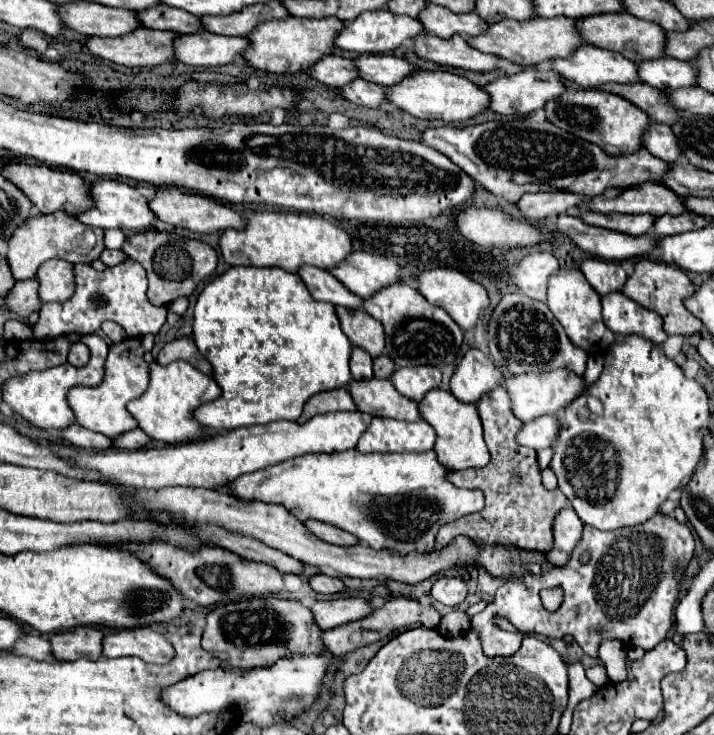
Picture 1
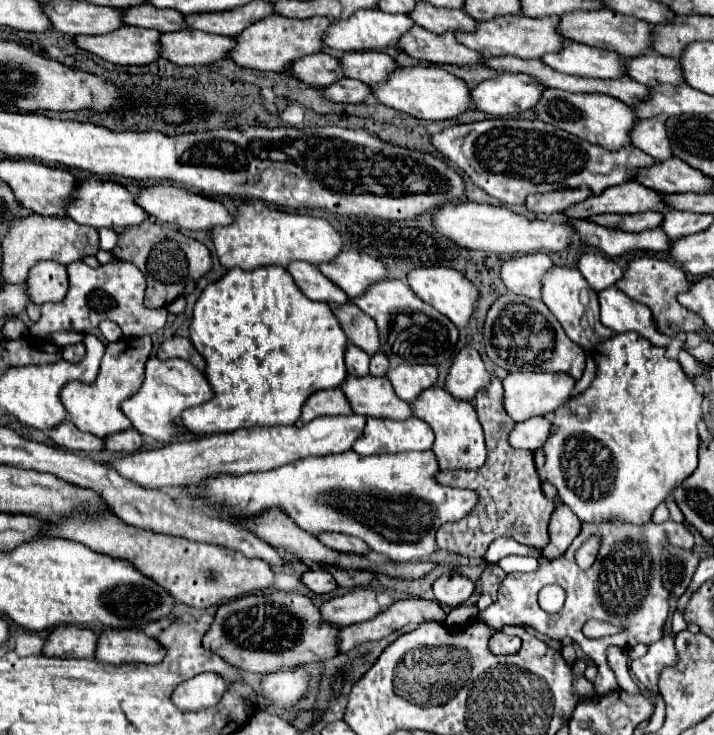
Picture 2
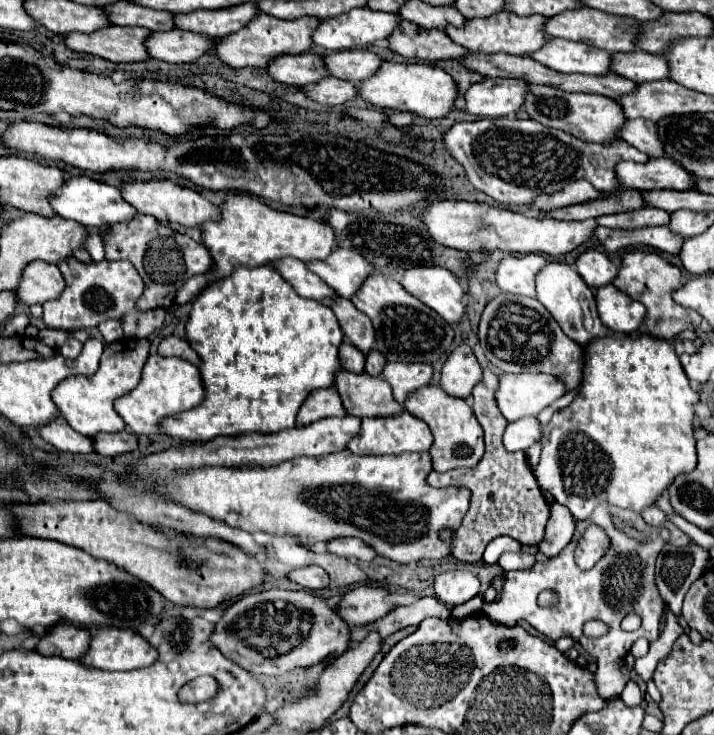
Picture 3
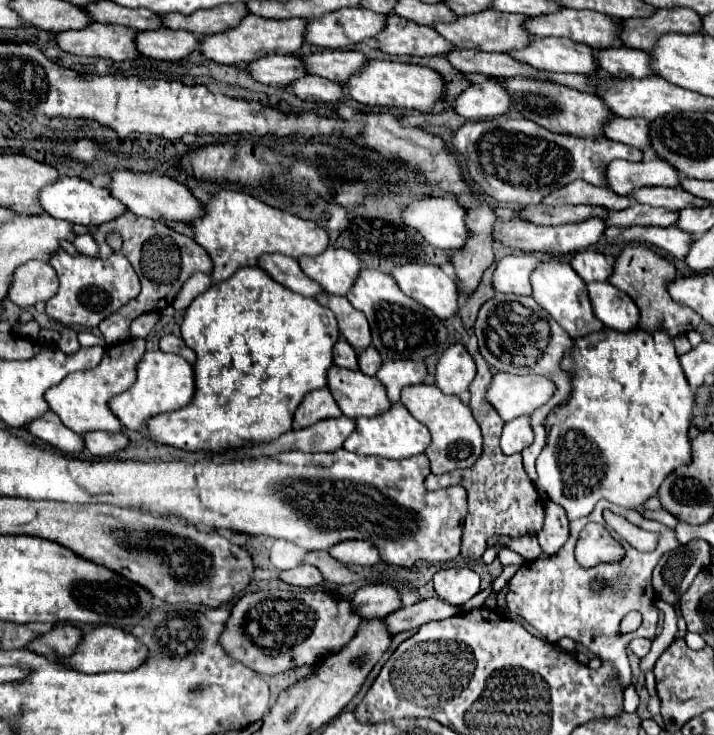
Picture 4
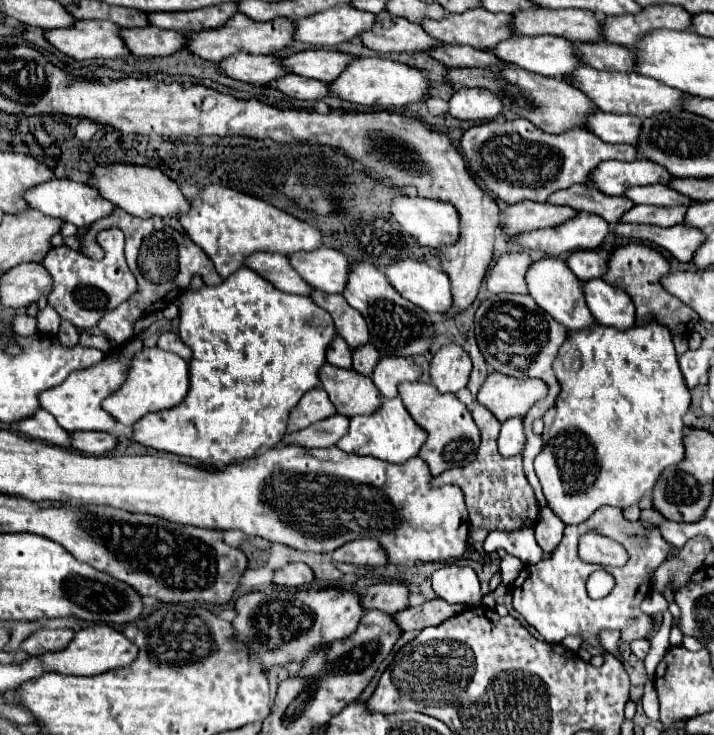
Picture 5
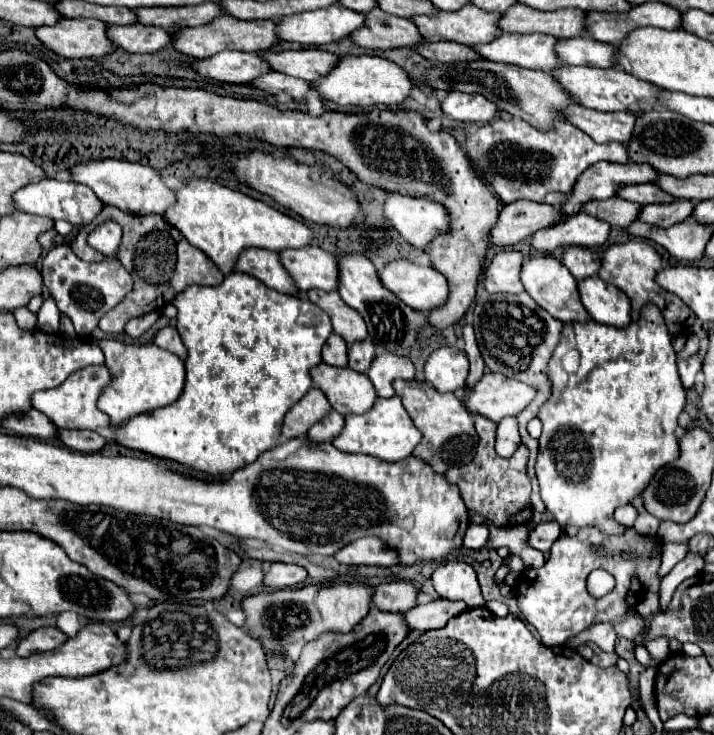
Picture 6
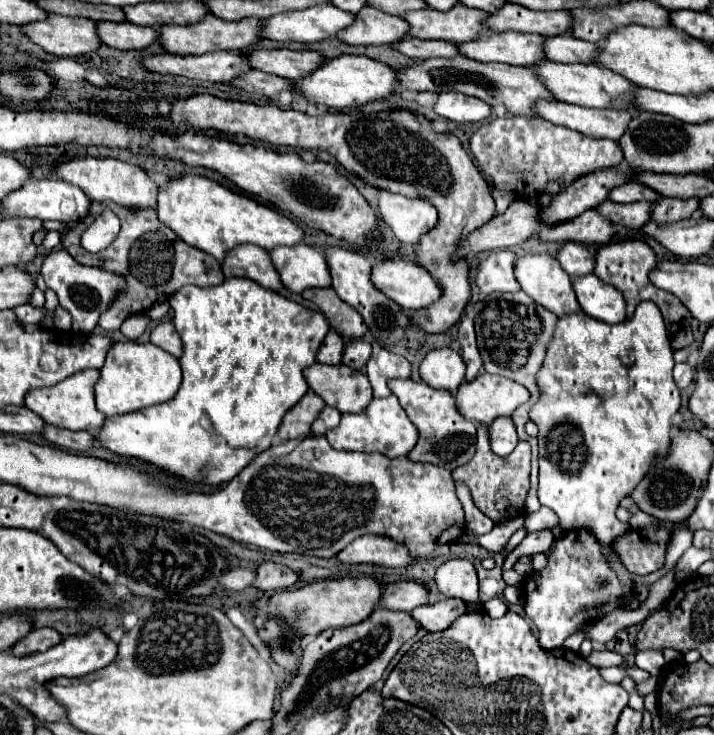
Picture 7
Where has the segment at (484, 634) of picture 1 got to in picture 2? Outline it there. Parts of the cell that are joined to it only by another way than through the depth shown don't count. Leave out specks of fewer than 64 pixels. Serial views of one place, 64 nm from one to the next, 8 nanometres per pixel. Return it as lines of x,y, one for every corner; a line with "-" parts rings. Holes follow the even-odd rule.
602,520
602,522
590,522
590,524
584,522
580,534
574,538
574,542
564,552
564,556
560,556
556,560
542,562
536,572
506,574
506,578
502,580
500,590
498,590
498,600
478,614
478,620
484,620
484,624
488,624
490,628
496,630
496,634
492,636
492,644
490,644
492,652
496,652
496,654
516,652
516,648
512,646
514,638
504,636
500,632
500,628
504,624
532,626
536,632
546,634
554,640
562,640
564,636
570,636
574,642
580,644
580,648
598,666
598,676
594,680
596,694
604,696
604,694
610,694
612,690
620,688
618,682
616,682
616,676
610,670
608,660
606,660
608,648
616,646
616,648
628,650
638,642
652,644
652,642
662,638
664,622
666,622
668,612
670,612
670,594
660,582
658,554
662,552
666,542
670,542
672,546
684,548
684,550
694,548
694,536
682,524
672,522
672,520
668,520
664,524
654,524
654,522
624,524
620,520
-
592,534
598,534
602,538
600,556
592,564
592,568
580,570
576,560
574,560
574,552
-
548,584
558,584
566,592
566,602
564,602
562,610
556,612
556,614
544,612
536,602
538,592
-
590,618
610,622
614,626
628,626
628,628
624,632
614,634
614,636
604,636
604,638
598,638
598,640
590,640
582,634
582,626

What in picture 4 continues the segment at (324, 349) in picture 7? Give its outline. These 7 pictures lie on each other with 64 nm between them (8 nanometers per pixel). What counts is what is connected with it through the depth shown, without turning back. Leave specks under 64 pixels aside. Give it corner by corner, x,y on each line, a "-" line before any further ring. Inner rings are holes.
340,338
336,342
336,346
332,348
332,360
336,366
340,368
348,368
348,370
358,370
358,360
356,360
356,350
344,340

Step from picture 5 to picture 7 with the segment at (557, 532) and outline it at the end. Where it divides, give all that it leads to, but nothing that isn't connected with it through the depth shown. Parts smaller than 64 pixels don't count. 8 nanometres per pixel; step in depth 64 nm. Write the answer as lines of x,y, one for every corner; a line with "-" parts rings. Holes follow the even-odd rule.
550,530
530,532
530,534
512,550
512,554
506,556
504,570
510,570
520,556
534,556
534,554
538,554
538,552
544,552
544,554
546,554
552,544
554,544
554,536
552,536

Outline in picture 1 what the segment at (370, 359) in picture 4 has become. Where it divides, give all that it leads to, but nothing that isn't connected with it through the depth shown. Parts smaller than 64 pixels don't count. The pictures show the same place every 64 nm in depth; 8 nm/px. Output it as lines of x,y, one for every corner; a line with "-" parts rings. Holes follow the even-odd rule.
382,354
382,356
374,358
374,376
376,378
390,378
392,372
394,372
394,364
388,356

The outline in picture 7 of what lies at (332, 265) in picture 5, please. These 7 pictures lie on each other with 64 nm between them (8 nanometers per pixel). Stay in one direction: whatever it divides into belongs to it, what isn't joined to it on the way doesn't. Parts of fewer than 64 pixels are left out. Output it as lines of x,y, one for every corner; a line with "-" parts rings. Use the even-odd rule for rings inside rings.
298,242
296,246
278,246
268,250
270,260
280,276
280,282
290,292
302,292
306,288
330,286
328,266
324,254
314,246

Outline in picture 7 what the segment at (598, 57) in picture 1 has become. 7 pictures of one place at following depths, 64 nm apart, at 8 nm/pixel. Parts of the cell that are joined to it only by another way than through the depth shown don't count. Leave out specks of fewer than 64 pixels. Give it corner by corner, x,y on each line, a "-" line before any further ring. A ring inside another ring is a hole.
484,32
476,40
458,44
458,52
478,62
504,62
512,66
532,66
544,58
540,48
544,36
520,32

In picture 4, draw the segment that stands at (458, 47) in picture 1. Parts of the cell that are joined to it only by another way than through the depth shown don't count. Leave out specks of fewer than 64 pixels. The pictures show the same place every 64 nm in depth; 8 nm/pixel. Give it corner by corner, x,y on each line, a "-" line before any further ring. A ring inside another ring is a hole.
396,14
386,16
386,26
374,40
386,54
442,56
442,52
454,48
438,32
432,32
430,26
418,26
416,22
404,20

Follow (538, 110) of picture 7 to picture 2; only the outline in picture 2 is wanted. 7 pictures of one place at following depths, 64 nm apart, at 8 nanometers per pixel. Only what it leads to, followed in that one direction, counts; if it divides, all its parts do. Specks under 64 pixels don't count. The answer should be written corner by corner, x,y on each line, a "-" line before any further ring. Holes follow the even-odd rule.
656,118
638,120
630,130
630,142
640,148
642,152
650,154
654,160
668,160
672,156
668,148
668,136
664,132
664,124

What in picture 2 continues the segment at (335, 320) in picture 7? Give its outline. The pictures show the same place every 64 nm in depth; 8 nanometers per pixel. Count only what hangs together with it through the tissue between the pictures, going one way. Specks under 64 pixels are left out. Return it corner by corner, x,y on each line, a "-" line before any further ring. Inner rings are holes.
352,302
346,304
332,304
332,312
336,314
348,342
362,348
366,354
376,354
380,348
376,322
370,316
364,316

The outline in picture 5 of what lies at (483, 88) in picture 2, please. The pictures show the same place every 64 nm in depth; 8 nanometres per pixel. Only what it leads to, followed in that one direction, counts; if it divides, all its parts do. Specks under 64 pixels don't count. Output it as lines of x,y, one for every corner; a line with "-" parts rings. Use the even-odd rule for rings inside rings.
462,88
452,94
448,100
448,114
458,120
472,120
472,122
488,122
494,120
502,112
500,100
490,92
480,88

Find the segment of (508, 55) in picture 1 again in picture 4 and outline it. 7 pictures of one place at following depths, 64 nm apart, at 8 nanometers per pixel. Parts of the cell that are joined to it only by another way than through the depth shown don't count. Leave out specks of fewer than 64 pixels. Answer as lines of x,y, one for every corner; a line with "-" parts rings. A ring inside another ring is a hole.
482,10
470,16
456,16
456,20
450,24
432,24
432,28
440,32
440,36
446,38
456,48
474,48
474,50
484,50
484,52
508,52
508,50
522,48
530,40
530,34
522,28
524,20
526,16
520,16
520,14

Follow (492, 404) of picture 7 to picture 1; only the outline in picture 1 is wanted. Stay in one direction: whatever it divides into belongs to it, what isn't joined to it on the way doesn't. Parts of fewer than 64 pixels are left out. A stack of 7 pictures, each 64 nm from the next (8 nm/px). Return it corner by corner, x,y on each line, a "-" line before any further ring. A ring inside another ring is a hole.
552,370
552,372
526,372
518,376
510,376
506,380
506,390
510,394
510,408
512,414
522,420
534,420
540,416
556,416
562,412
580,392
584,392
584,380
576,376
574,372
564,372
564,370

